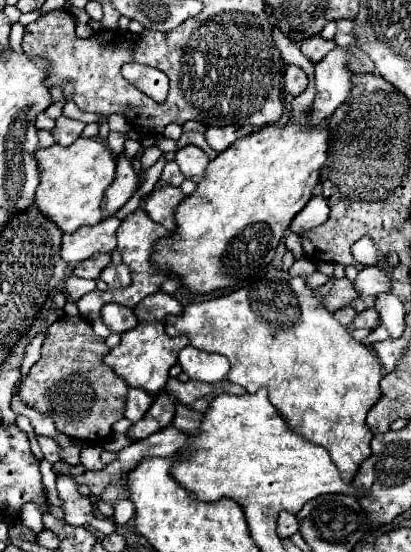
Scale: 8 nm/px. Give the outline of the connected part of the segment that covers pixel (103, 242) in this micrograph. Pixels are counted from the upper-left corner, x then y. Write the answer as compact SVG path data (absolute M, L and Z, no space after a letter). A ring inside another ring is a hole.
M111 215L109 219L91 225L91 227L79 227L75 233L65 233L61 239L61 255L67 263L79 263L89 259L93 253L111 253L117 245L115 231L119 227L119 219Z

